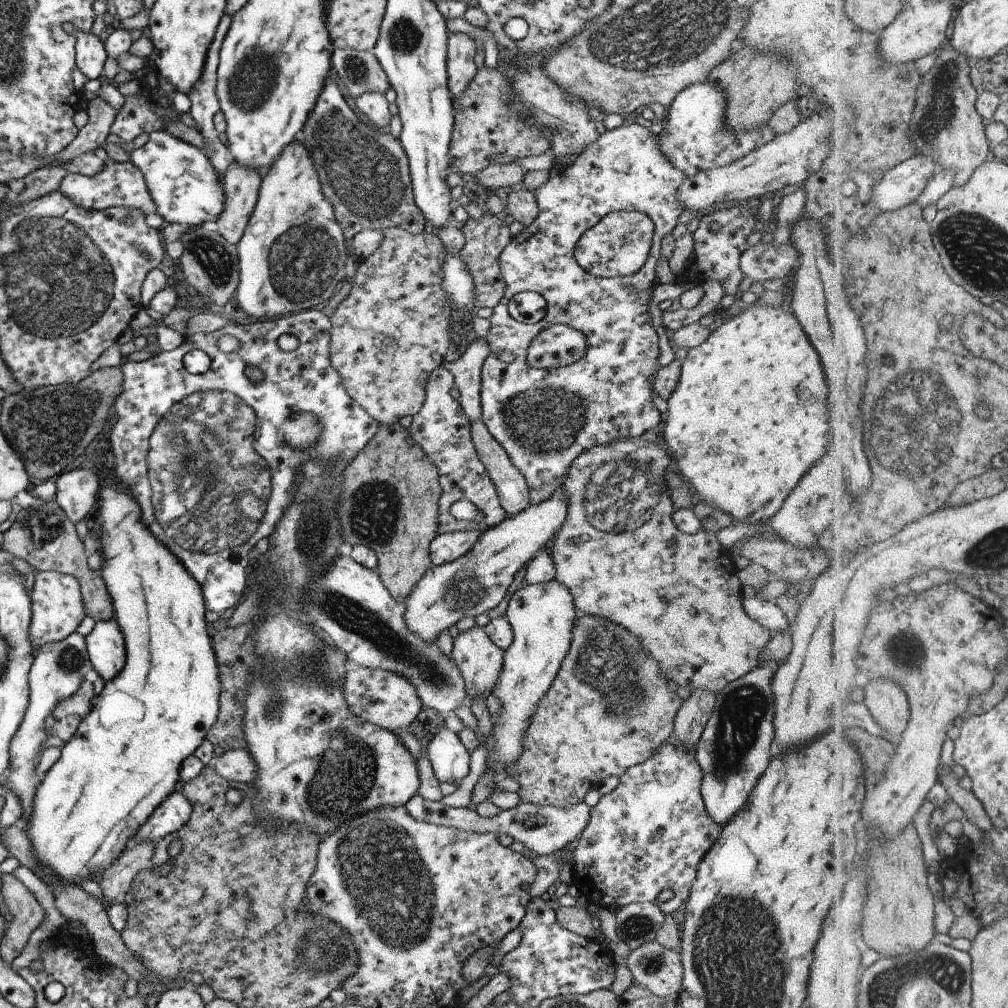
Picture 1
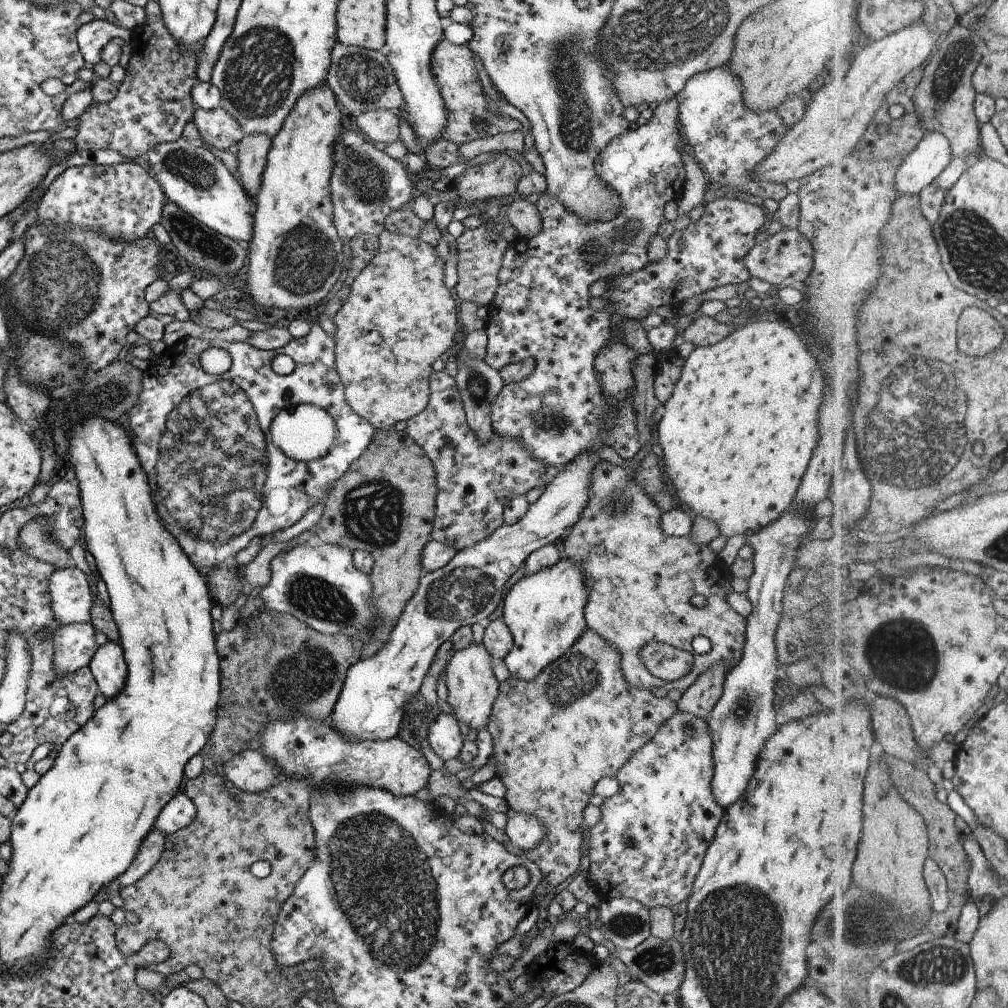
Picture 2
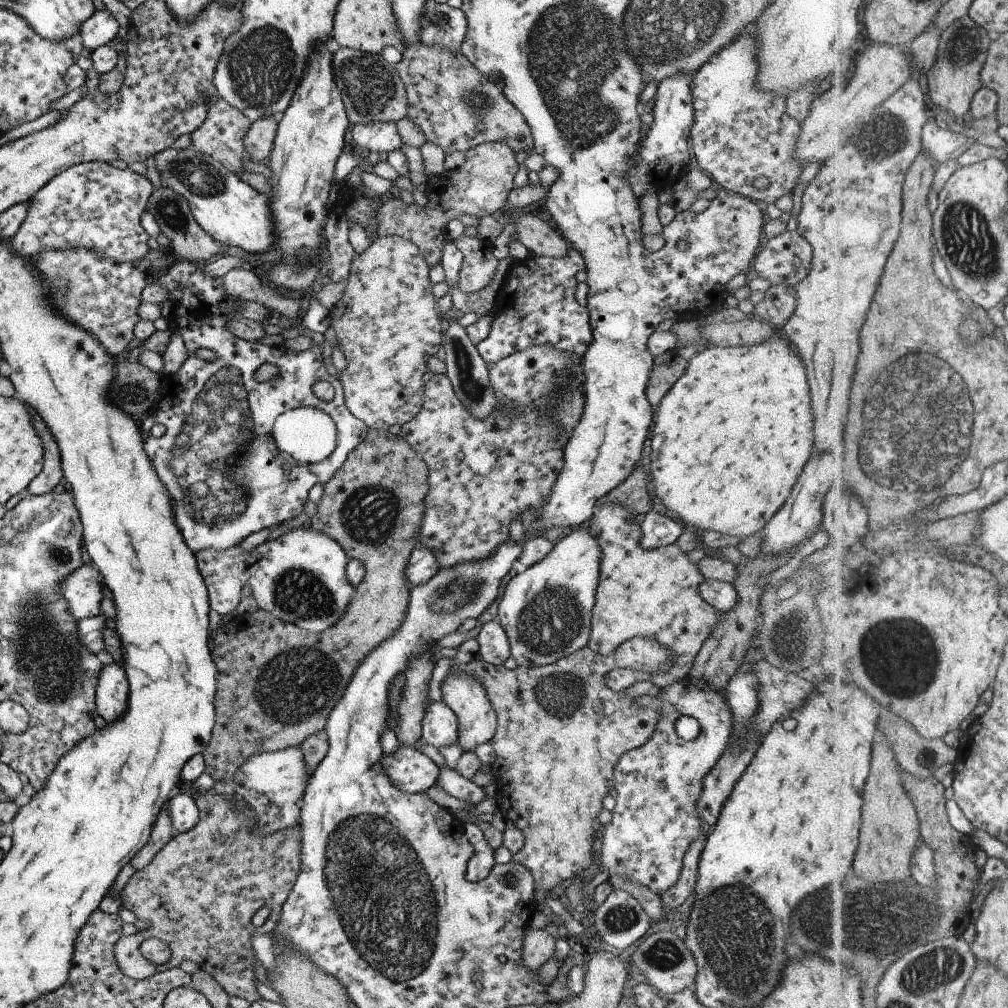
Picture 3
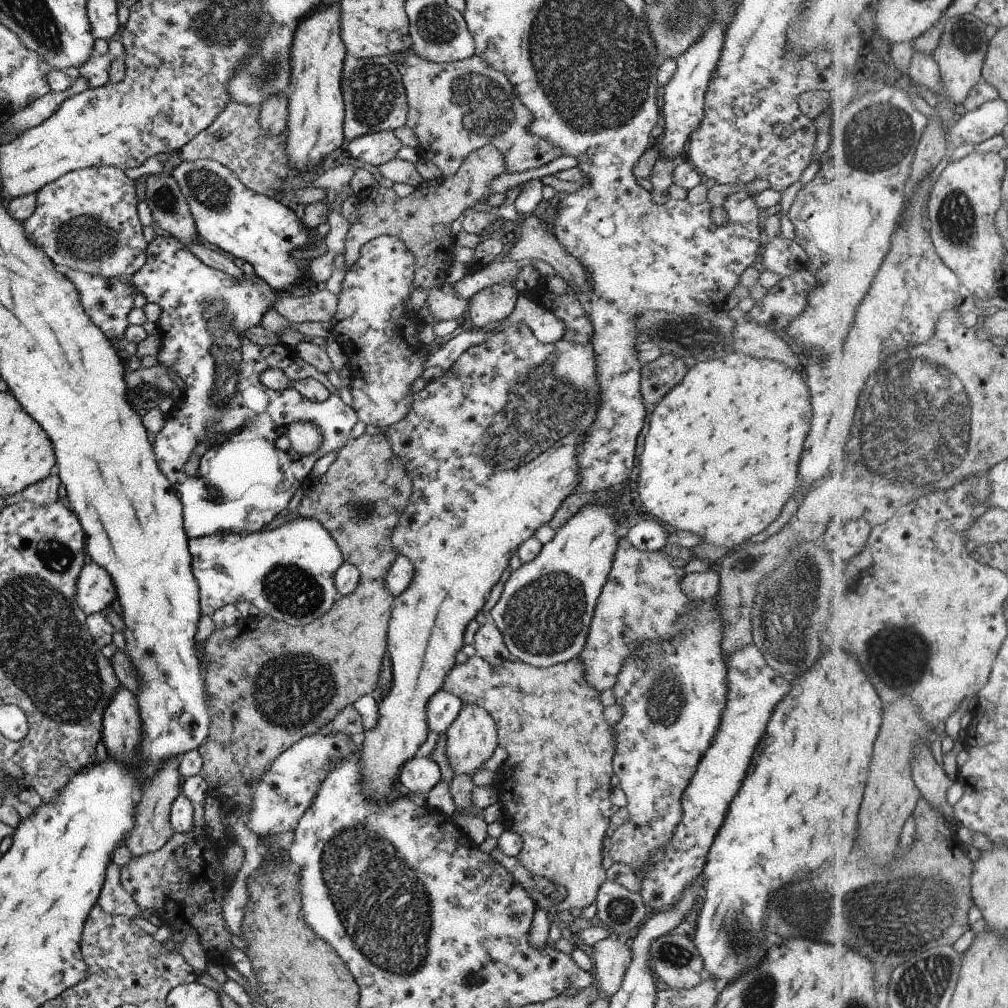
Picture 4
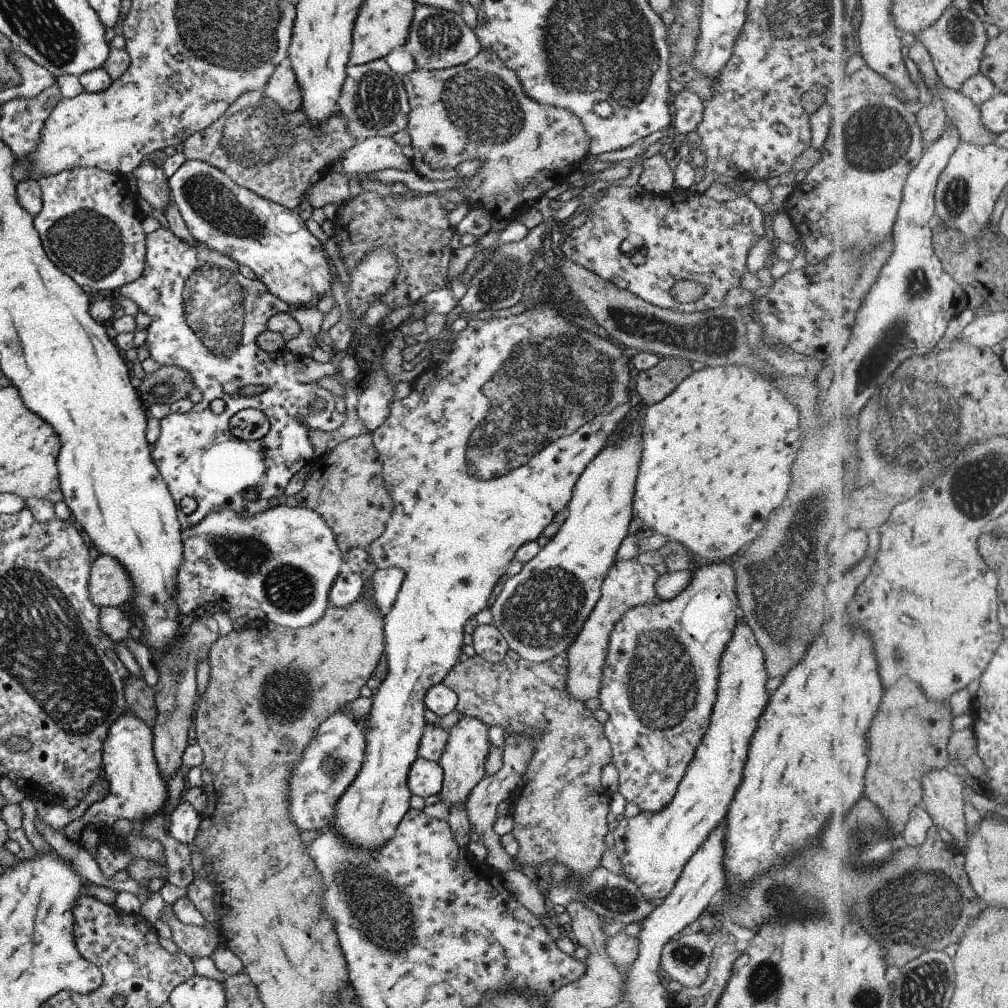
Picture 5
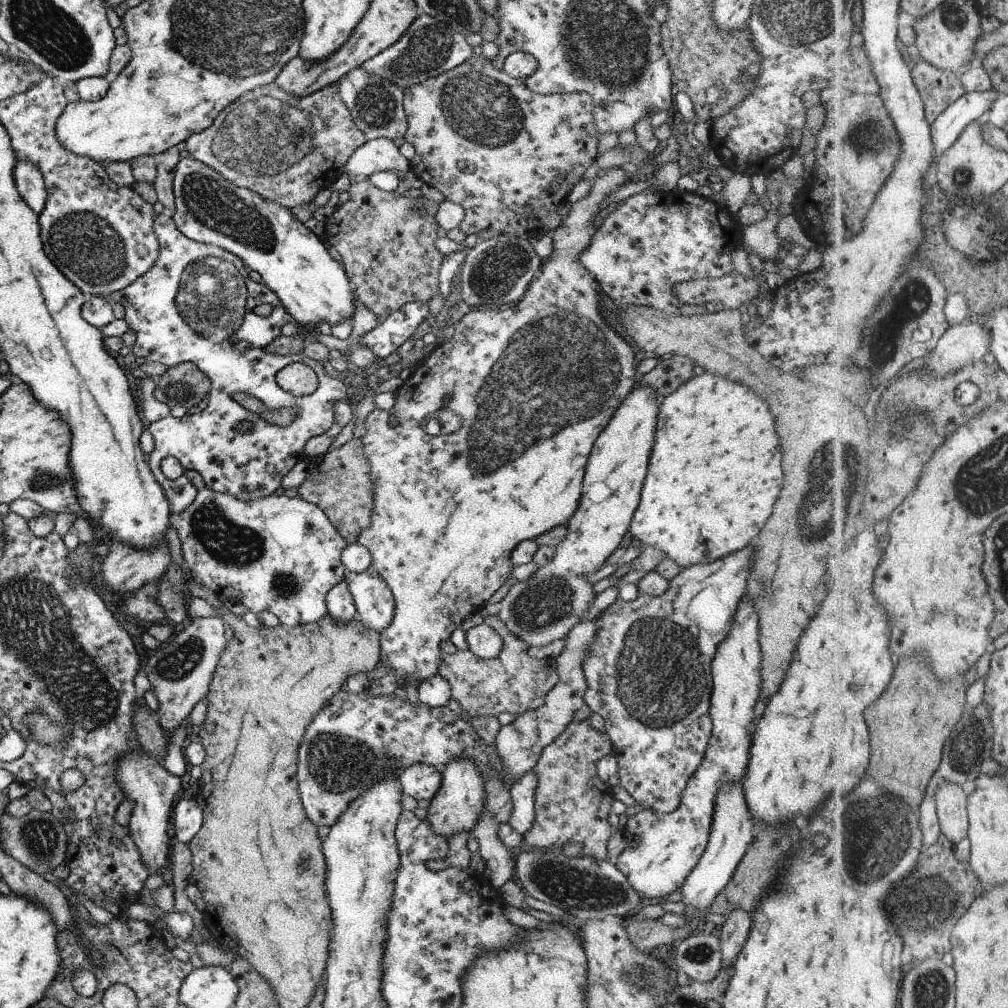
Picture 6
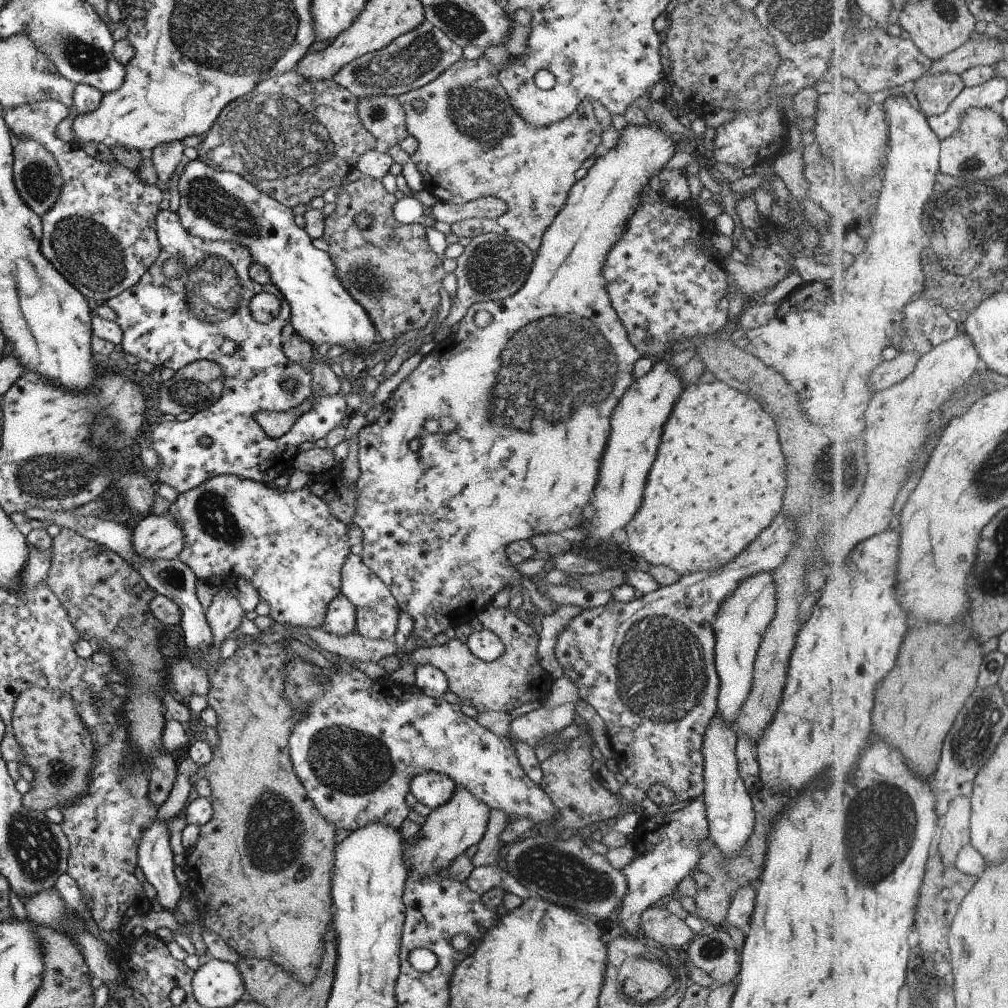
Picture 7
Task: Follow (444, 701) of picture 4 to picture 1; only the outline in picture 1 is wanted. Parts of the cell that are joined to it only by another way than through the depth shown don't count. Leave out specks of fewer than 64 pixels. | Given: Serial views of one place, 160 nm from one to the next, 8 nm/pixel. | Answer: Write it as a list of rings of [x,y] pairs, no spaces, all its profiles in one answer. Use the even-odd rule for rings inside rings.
[[[442,726],[434,732],[433,737],[426,746],[427,758],[432,766],[435,778],[439,782],[454,783],[456,788],[458,782],[468,773],[469,755],[459,737],[447,727]]]

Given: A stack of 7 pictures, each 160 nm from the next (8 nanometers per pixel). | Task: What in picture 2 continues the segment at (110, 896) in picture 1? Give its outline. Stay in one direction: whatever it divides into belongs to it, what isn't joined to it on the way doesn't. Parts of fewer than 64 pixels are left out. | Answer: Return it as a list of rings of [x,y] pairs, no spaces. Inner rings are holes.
[[[152,828],[147,836],[140,844],[137,854],[131,861],[131,864],[125,869],[123,874],[120,874],[113,880],[113,886],[133,884],[139,880],[146,872],[151,870],[151,867],[159,860],[160,854],[164,850],[164,844],[167,834],[163,834],[160,830]]]

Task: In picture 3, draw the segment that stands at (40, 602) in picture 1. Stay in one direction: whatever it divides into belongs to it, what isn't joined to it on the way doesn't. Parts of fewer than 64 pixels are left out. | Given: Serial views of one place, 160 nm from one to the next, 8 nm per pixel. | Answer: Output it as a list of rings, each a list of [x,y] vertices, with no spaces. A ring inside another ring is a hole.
[[[82,564],[65,577],[60,584],[60,594],[76,622],[100,614],[99,602],[105,593],[103,587],[100,572],[91,565]]]

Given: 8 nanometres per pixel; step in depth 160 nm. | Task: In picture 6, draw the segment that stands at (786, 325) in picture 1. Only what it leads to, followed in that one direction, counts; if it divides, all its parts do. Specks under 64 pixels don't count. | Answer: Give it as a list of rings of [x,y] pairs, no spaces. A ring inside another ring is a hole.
[[[705,372],[699,376],[693,376],[687,382],[678,386],[677,390],[662,399],[658,406],[653,446],[649,453],[646,475],[640,490],[639,504],[634,510],[628,526],[628,540],[639,546],[653,546],[653,548],[661,550],[682,569],[696,564],[709,564],[719,557],[724,557],[753,543],[772,513],[774,502],[777,500],[781,484],[783,484],[783,481],[781,481],[783,474],[781,473],[779,440],[773,428],[774,422],[768,401],[764,402],[752,390],[739,383]]]

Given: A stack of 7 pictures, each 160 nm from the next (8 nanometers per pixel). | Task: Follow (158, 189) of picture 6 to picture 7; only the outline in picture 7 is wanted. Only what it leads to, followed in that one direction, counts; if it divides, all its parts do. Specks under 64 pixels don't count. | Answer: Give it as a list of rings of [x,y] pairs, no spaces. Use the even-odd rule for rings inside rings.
[[[171,141],[158,144],[150,150],[150,158],[158,178],[156,185],[161,192],[168,192],[167,180],[169,180],[179,161],[185,159],[181,153],[183,149],[183,145],[179,141]]]

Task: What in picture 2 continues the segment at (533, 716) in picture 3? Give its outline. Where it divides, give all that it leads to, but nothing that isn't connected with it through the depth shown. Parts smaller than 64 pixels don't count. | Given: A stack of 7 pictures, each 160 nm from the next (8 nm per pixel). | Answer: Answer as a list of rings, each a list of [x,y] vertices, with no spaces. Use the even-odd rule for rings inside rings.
[[[585,630],[560,657],[557,657],[557,660],[542,668],[537,673],[537,676],[534,676],[530,681],[523,681],[510,674],[506,680],[500,682],[492,704],[491,714],[488,716],[486,729],[492,738],[491,759],[493,759],[495,766],[495,776],[505,786],[506,791],[503,798],[510,808],[510,813],[521,812],[534,816],[544,827],[544,840],[541,839],[540,843],[537,843],[533,848],[524,851],[523,855],[537,865],[549,890],[559,886],[569,876],[573,876],[573,872],[577,871],[577,866],[581,862],[579,858],[581,858],[581,844],[583,844],[583,831],[585,830],[582,812],[589,804],[589,798],[594,794],[593,786],[595,786],[595,782],[604,776],[614,777],[617,774],[617,769],[631,756],[631,753],[641,748],[648,740],[651,740],[660,724],[677,710],[676,703],[669,700],[668,697],[657,698],[648,689],[631,688],[622,679],[619,663],[620,656],[615,647],[593,631]]]

